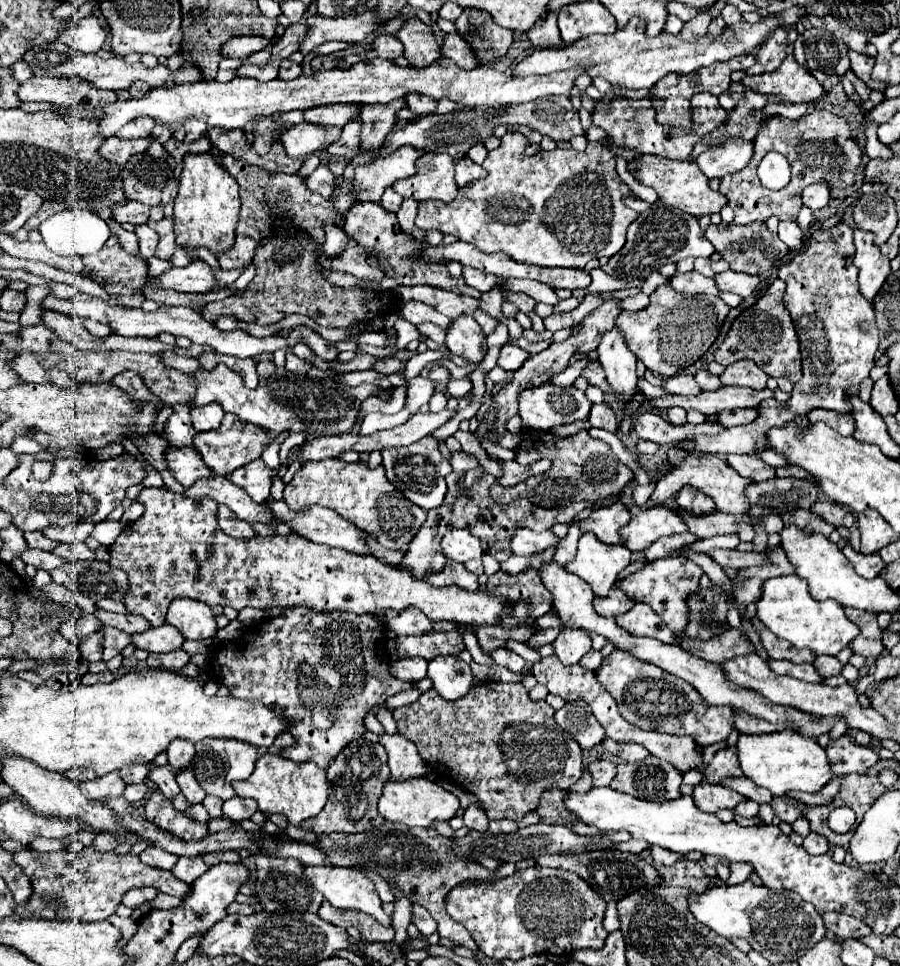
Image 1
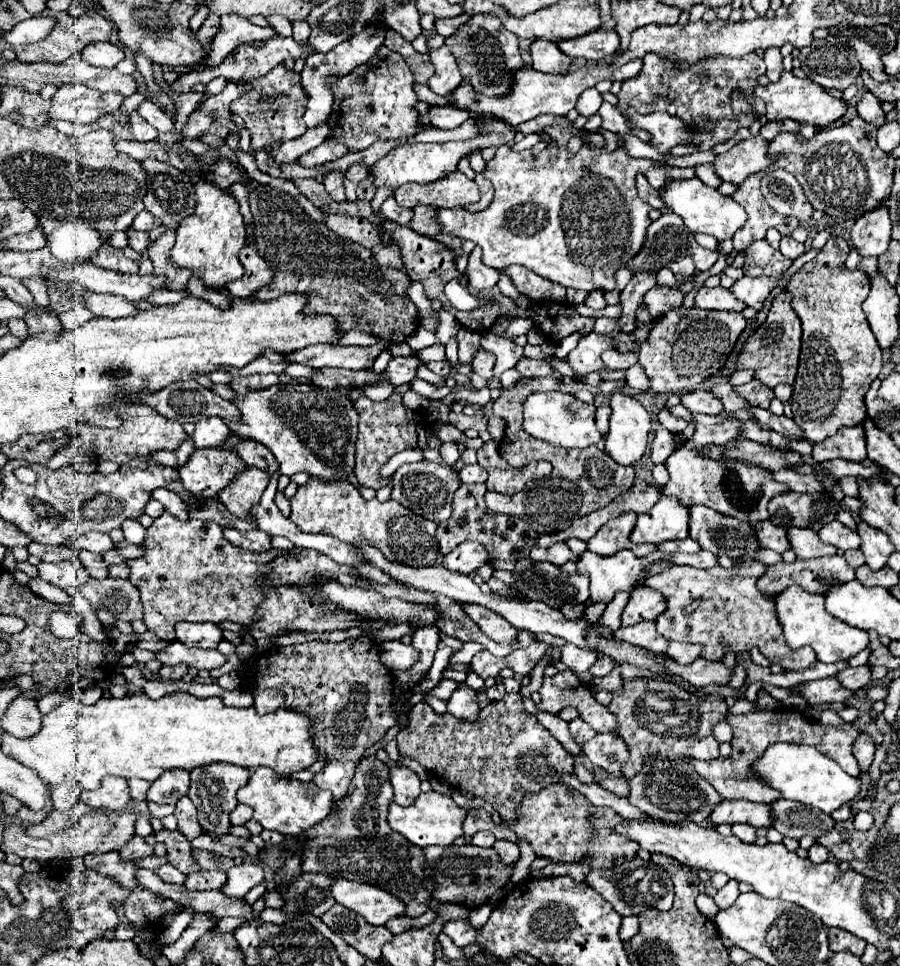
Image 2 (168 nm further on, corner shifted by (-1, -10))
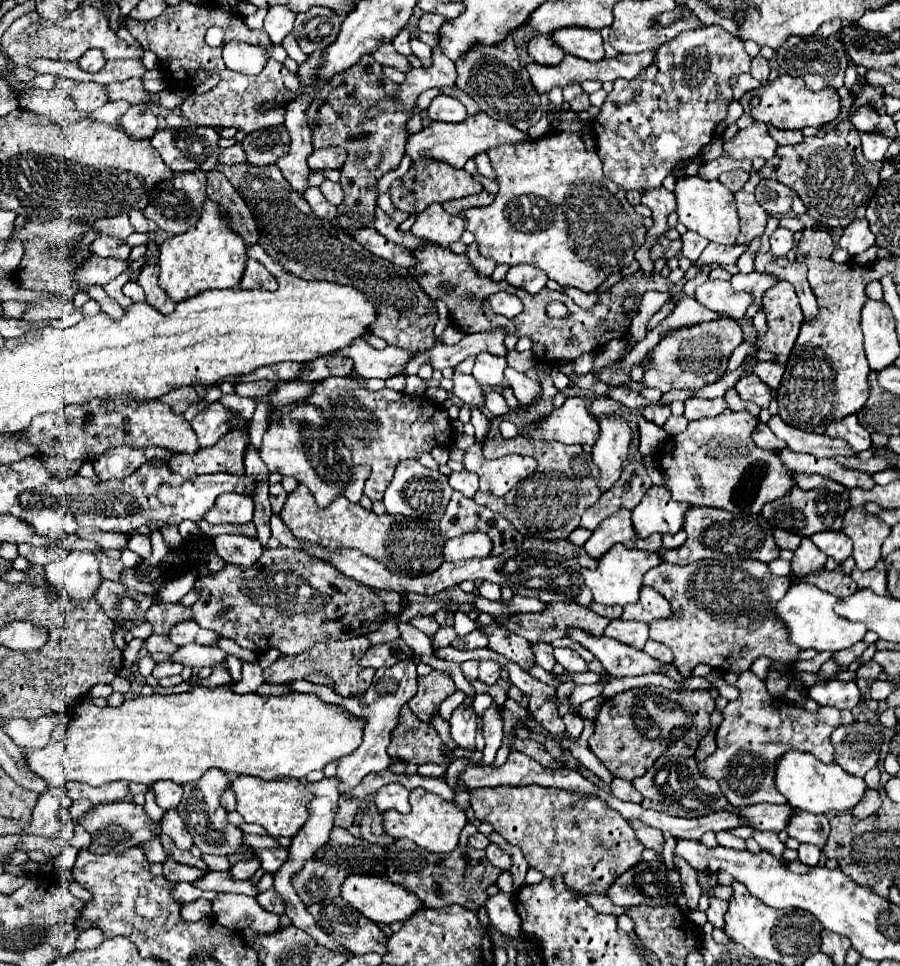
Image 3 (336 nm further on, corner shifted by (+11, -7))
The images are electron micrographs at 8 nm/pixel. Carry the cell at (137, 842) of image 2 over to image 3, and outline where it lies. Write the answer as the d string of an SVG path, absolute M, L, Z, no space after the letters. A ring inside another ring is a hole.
M154 838L154 840L146 842L146 844L142 844L142 850L144 850L148 862L164 862L166 860L166 852L162 848L160 838Z

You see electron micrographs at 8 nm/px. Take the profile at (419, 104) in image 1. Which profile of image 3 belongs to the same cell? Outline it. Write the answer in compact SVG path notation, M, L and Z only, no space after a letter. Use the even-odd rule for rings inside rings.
M436 96L428 106L428 116L438 122L462 122L466 118L466 108L450 96Z

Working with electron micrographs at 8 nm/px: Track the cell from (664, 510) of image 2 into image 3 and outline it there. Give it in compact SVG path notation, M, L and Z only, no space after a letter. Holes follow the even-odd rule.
M652 486L632 510L632 524L638 538L650 534L676 534L682 528L688 504L674 502L664 486Z

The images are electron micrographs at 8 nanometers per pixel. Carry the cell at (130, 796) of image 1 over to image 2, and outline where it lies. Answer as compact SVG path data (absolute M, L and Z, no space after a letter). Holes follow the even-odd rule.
M182 769L166 771L164 775L160 775L160 779L156 779L156 783L152 783L148 791L148 801L176 805L176 801L188 793L188 785L190 785L188 771Z

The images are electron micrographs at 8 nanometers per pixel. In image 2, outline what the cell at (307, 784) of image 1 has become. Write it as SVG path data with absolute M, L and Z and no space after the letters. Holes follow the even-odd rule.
M258 767L246 787L238 791L238 801L254 809L254 819L264 829L272 829L290 837L300 837L306 829L328 817L332 807L332 793L316 787L312 781L304 783L296 779L286 779L276 775L276 771L270 771L268 767Z

